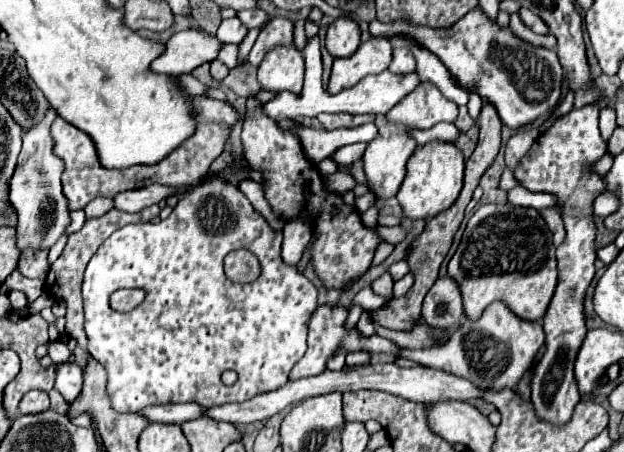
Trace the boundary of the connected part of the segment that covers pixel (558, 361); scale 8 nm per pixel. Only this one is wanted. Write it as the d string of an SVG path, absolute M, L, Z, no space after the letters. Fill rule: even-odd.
M591 103L581 109L573 109L571 113L561 117L549 131L541 133L519 163L519 167L513 171L519 183L529 191L549 191L561 199L561 217L567 229L567 239L557 249L559 285L543 319L547 351L543 353L531 381L531 403L535 407L535 415L541 421L559 427L571 421L575 405L581 401L579 391L575 389L573 361L587 333L583 295L591 279L595 277L595 223L591 205L593 199L599 195L599 189L603 189L603 181L597 173L591 171L591 163L597 161L605 151L607 143L599 133L599 103Z

